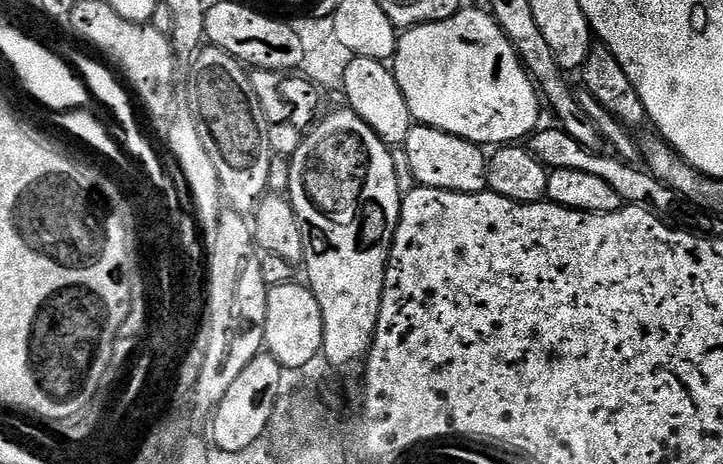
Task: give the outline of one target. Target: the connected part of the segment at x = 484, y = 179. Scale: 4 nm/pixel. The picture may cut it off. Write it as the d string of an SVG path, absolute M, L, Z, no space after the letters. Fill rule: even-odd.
M417 123L403 147L410 158L410 170L417 185L451 192L483 192L488 188L488 156L479 144L472 144L428 124Z

